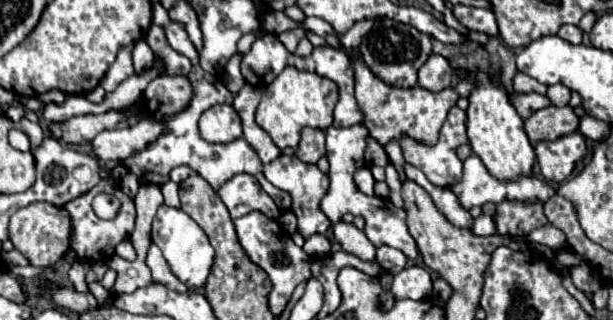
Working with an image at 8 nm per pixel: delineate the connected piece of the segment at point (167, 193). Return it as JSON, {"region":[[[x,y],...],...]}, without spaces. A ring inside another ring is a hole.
{"region":[[[165,182],[163,186],[161,186],[161,192],[163,192],[163,198],[165,198],[165,204],[167,206],[179,206],[179,186],[175,184],[175,182]]]}

